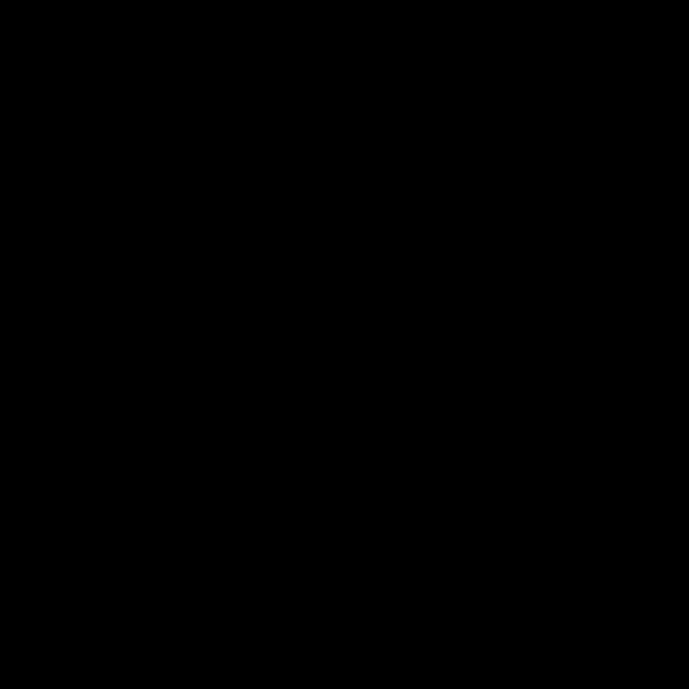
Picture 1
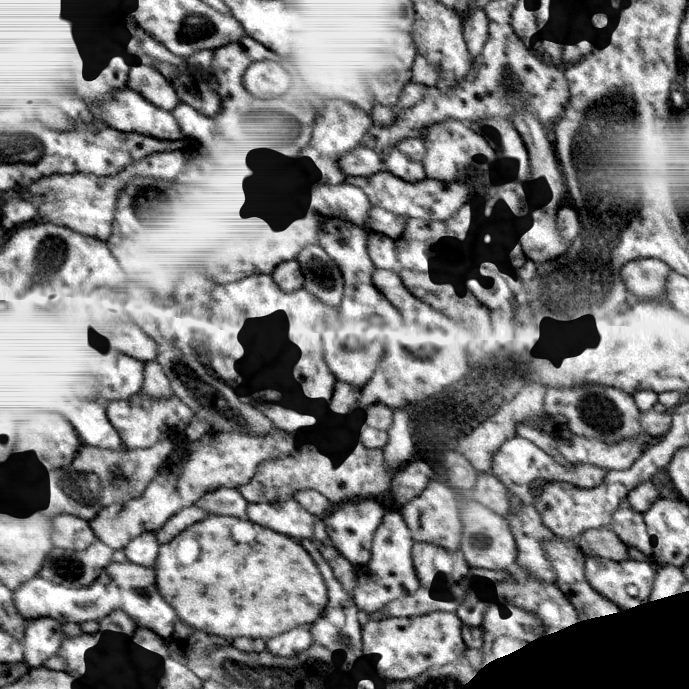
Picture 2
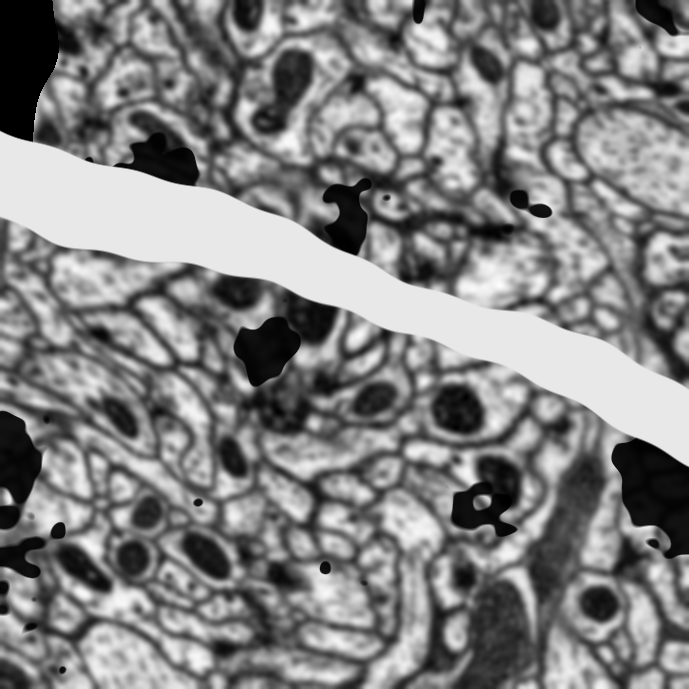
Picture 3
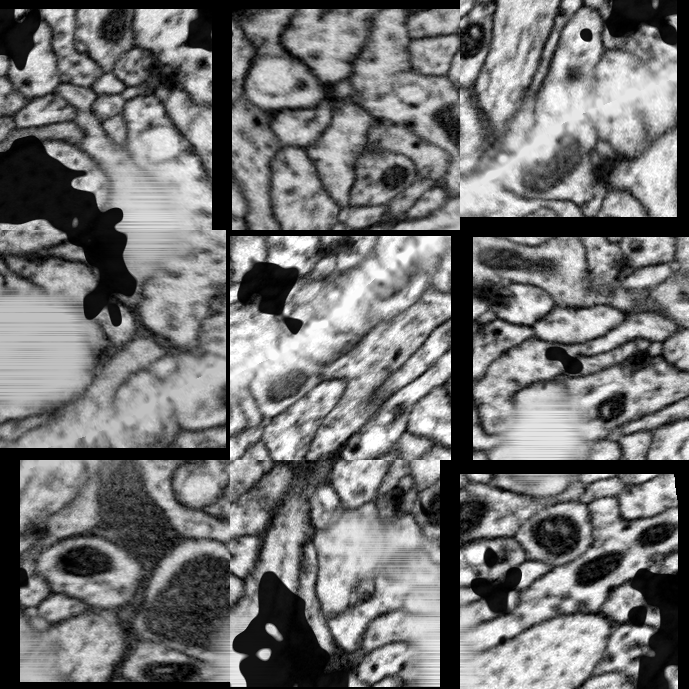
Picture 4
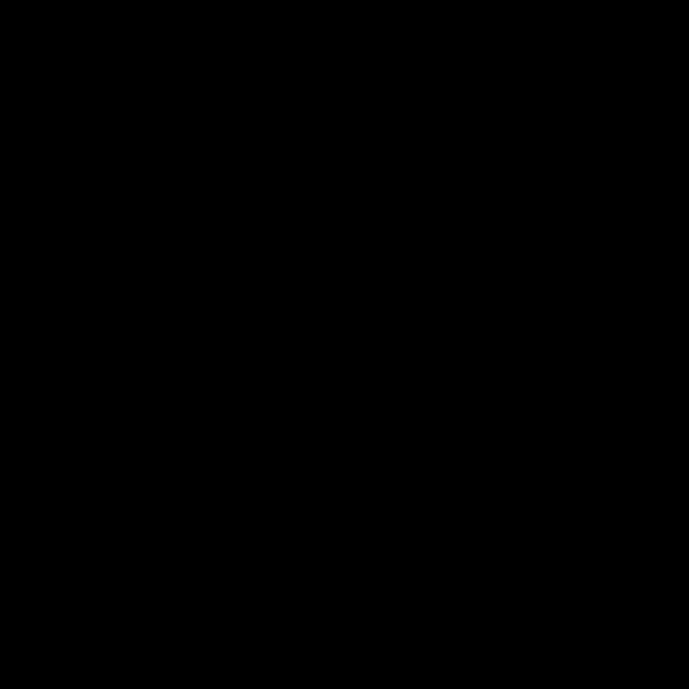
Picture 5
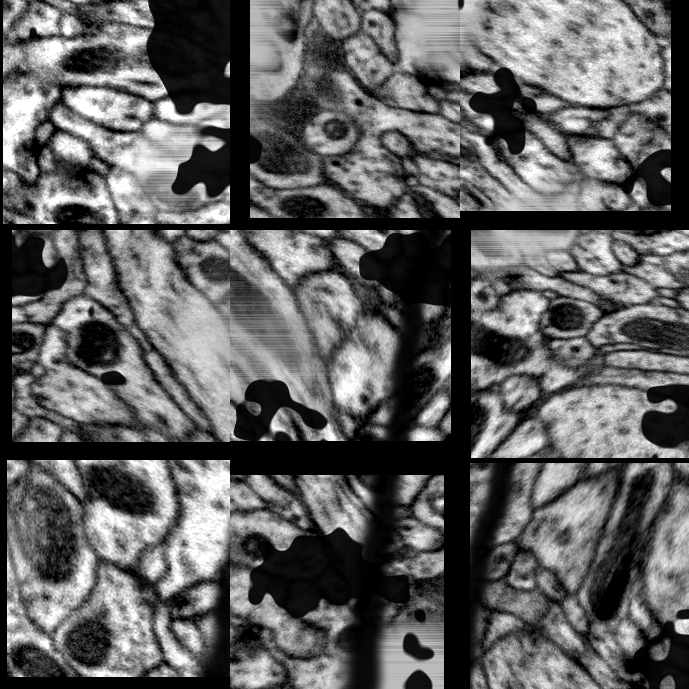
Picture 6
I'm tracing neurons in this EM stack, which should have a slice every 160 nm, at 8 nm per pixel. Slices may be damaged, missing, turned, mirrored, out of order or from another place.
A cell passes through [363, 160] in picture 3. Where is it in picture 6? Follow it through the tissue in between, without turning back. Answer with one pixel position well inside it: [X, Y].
[109, 644]

